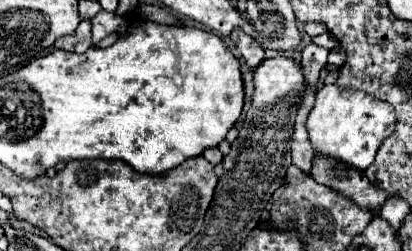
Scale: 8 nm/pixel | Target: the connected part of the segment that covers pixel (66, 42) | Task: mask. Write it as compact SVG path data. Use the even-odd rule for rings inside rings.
M84 20L78 24L76 32L70 36L62 36L54 42L56 50L68 50L68 52L86 52L92 46L92 38L90 38L90 22Z

